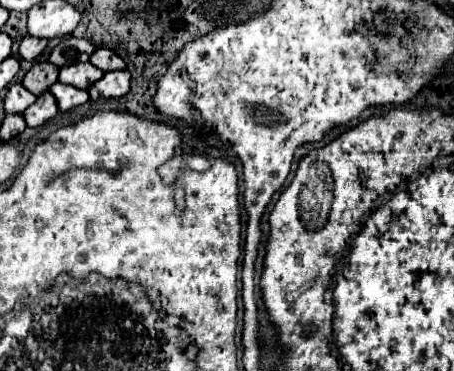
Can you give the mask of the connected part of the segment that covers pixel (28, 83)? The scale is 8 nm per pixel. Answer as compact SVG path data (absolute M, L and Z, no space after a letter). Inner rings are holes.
M43 61L43 63L35 63L23 77L23 85L33 93L33 95L39 95L43 91L47 91L55 81L57 81L57 75L59 75L59 67L57 65L51 65L49 61Z

